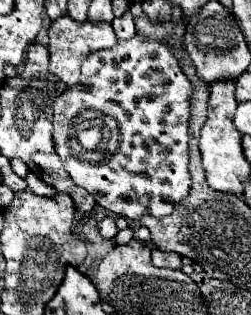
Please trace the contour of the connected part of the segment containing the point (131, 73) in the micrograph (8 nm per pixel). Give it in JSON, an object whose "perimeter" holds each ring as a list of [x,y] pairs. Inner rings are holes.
{"perimeter":[[[142,35],[118,39],[118,43],[110,49],[92,51],[82,63],[78,85],[68,87],[54,99],[54,149],[72,181],[94,195],[96,203],[112,215],[132,221],[138,221],[144,215],[166,217],[174,211],[174,205],[190,193],[192,185],[188,171],[188,121],[192,93],[192,83],[186,79],[178,59],[166,43],[146,39]],[[84,111],[100,111],[116,121],[116,129],[110,133],[104,151],[88,151],[76,141],[72,127]]]}

